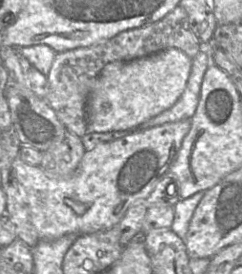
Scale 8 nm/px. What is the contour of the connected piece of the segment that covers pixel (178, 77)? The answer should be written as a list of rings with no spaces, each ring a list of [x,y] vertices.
[[[176,48],[132,61],[115,61],[100,72],[87,103],[88,132],[124,131],[173,107],[182,96],[192,68],[192,59]]]

